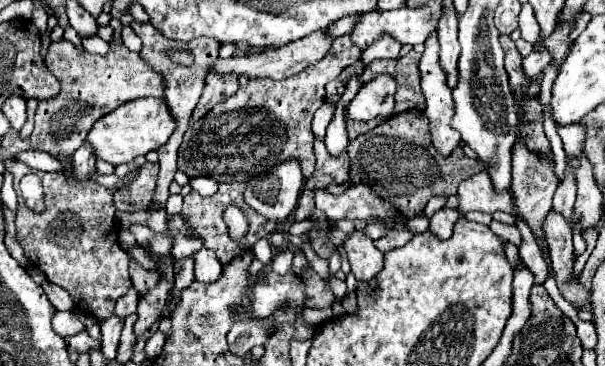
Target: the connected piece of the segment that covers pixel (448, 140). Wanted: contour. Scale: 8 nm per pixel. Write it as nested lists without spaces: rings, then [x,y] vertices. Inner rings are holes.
[[[437,31],[429,33],[429,37],[425,39],[425,51],[421,55],[419,61],[419,73],[421,73],[421,91],[425,95],[427,101],[427,117],[431,121],[431,137],[433,137],[433,145],[439,149],[439,153],[449,155],[461,141],[461,135],[451,127],[451,117],[453,117],[453,97],[451,97],[451,89],[445,81],[445,71],[439,65],[439,43],[437,43]]]

